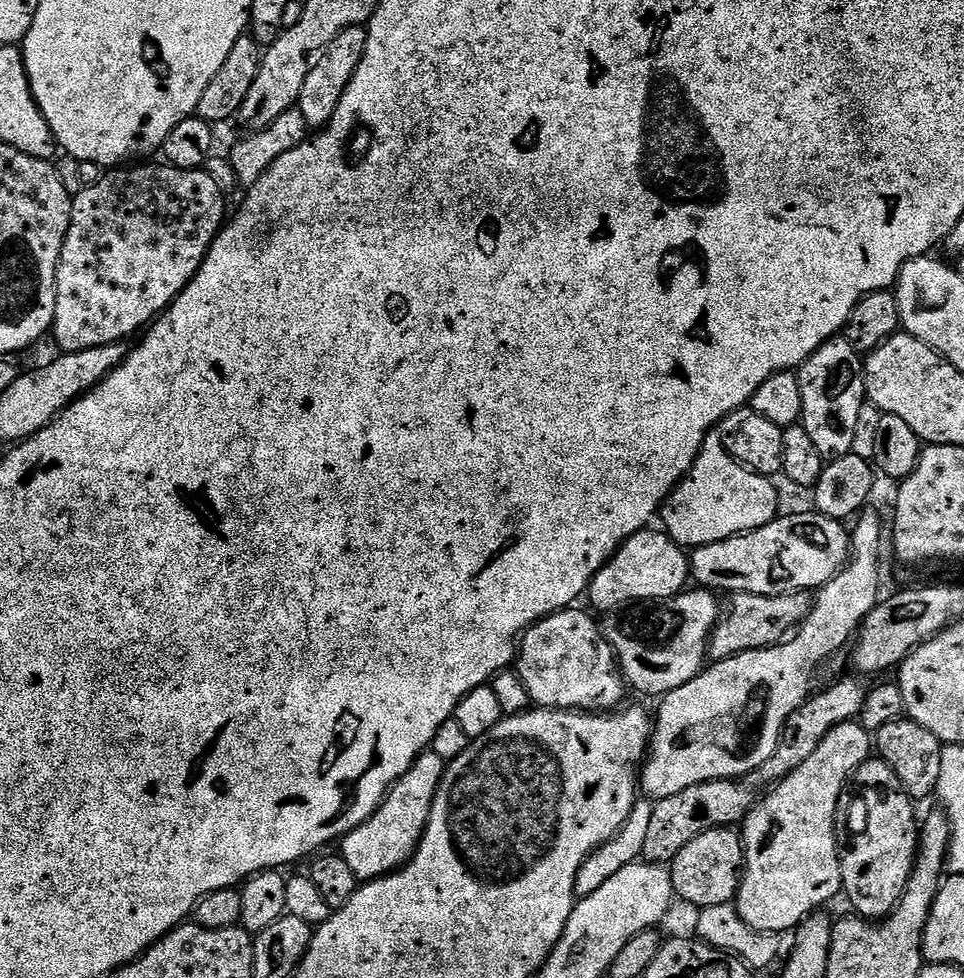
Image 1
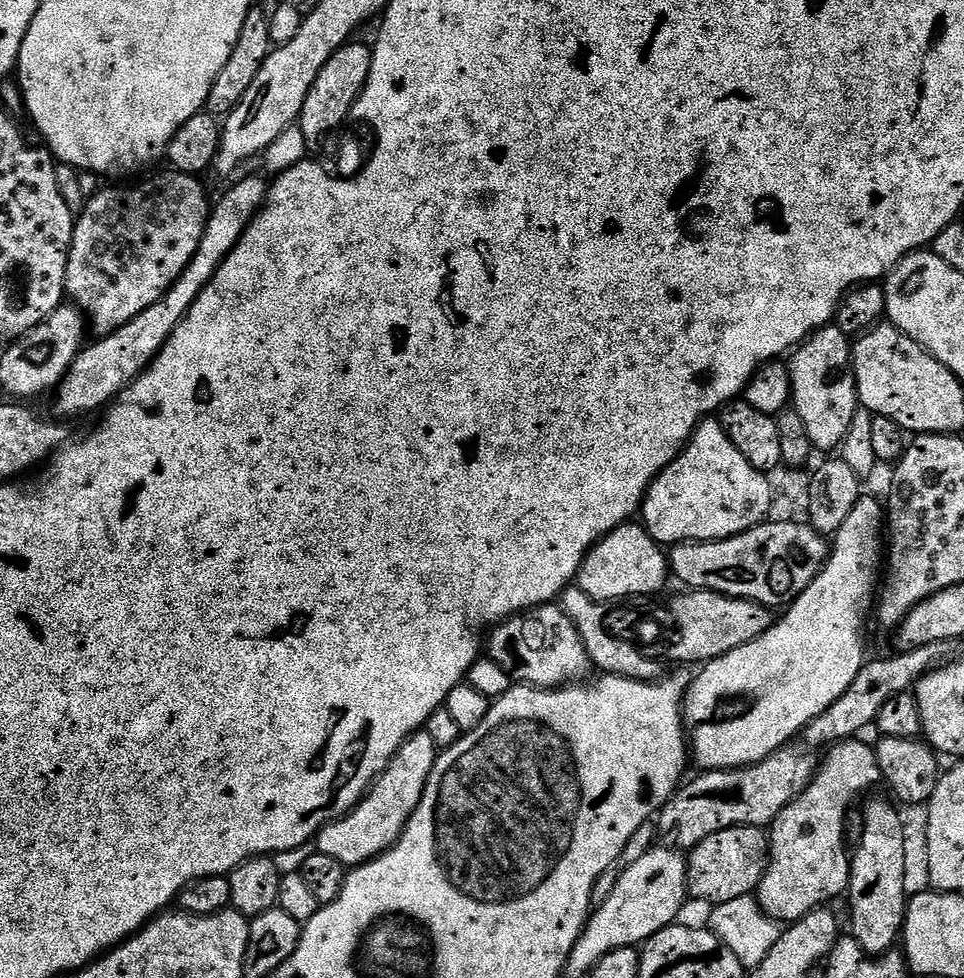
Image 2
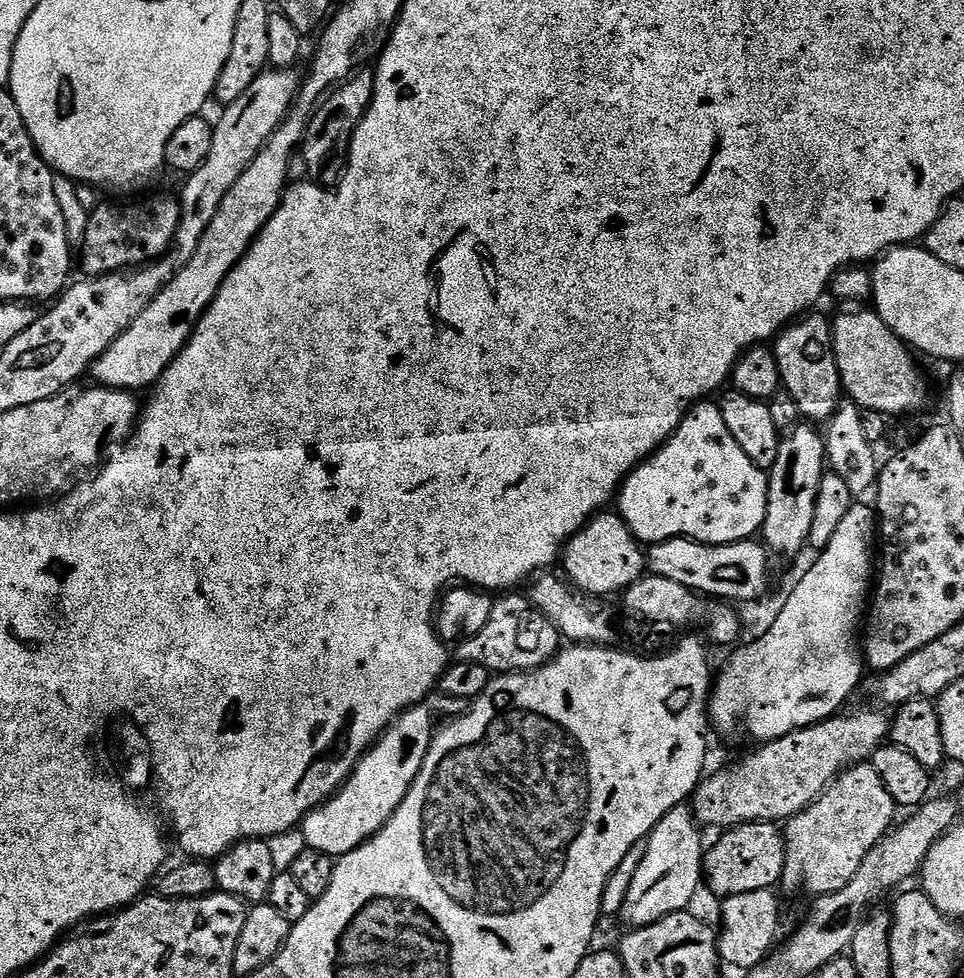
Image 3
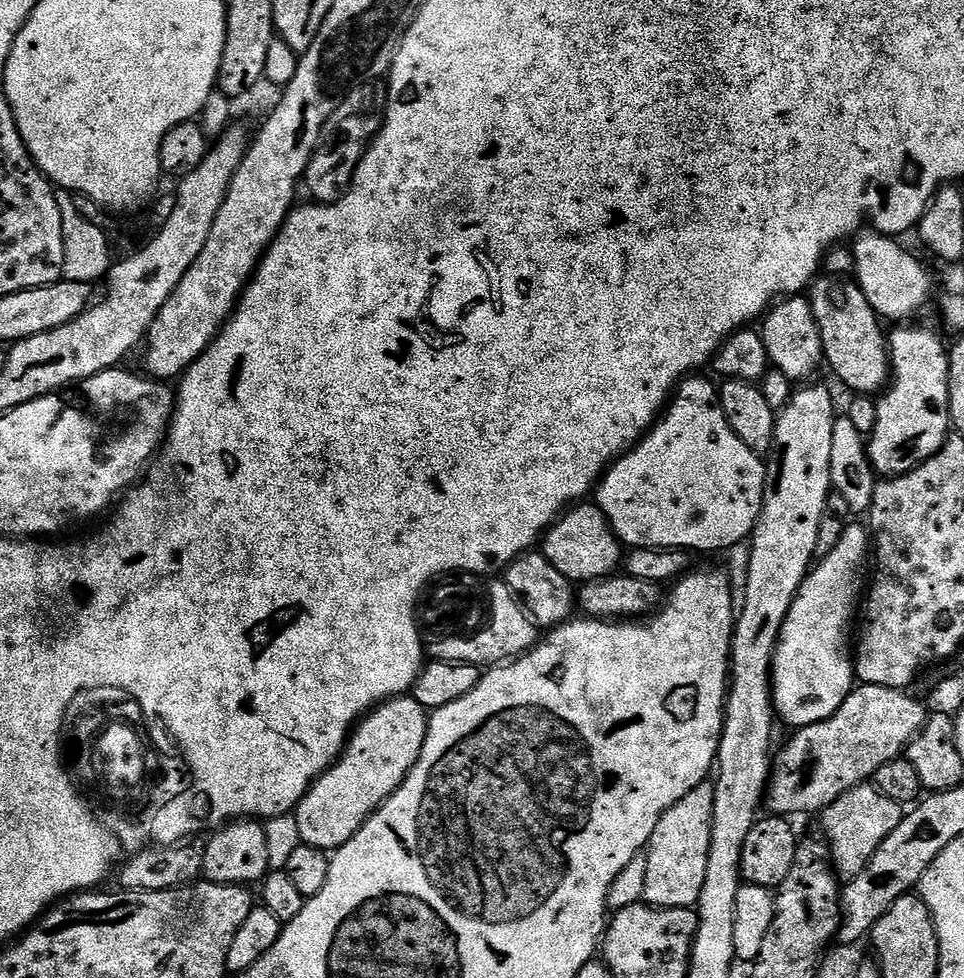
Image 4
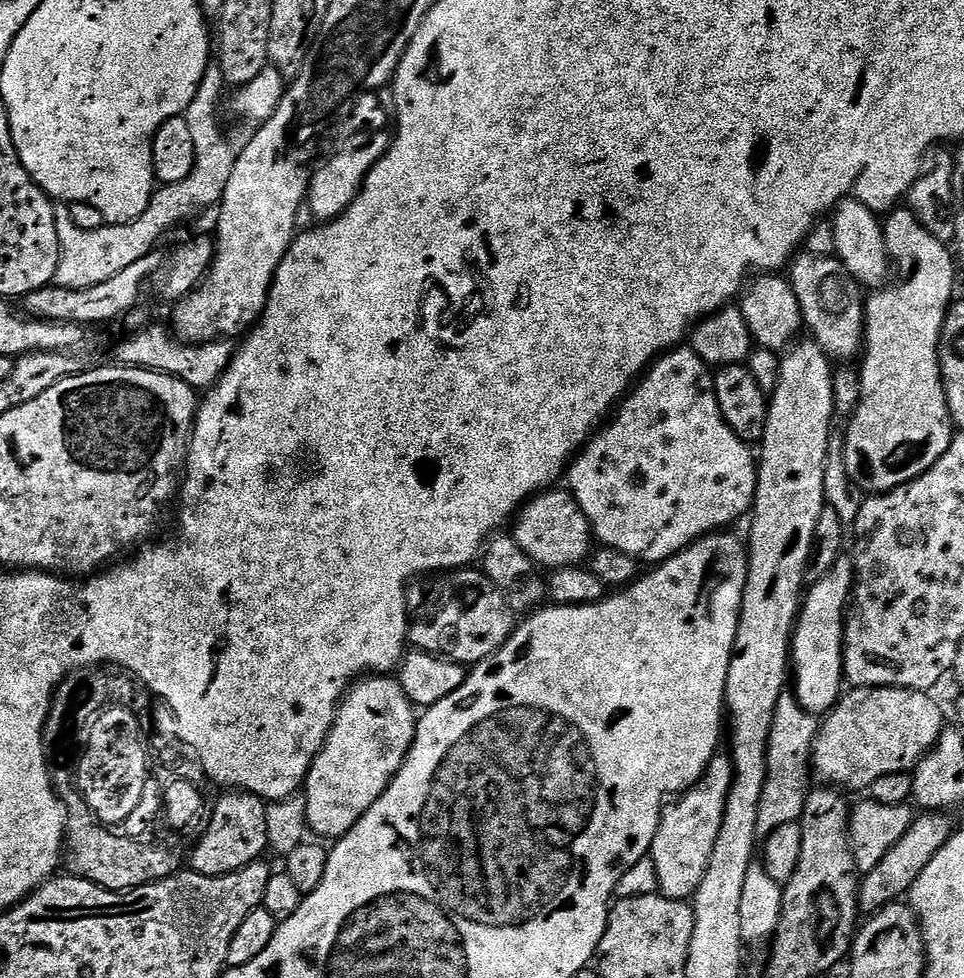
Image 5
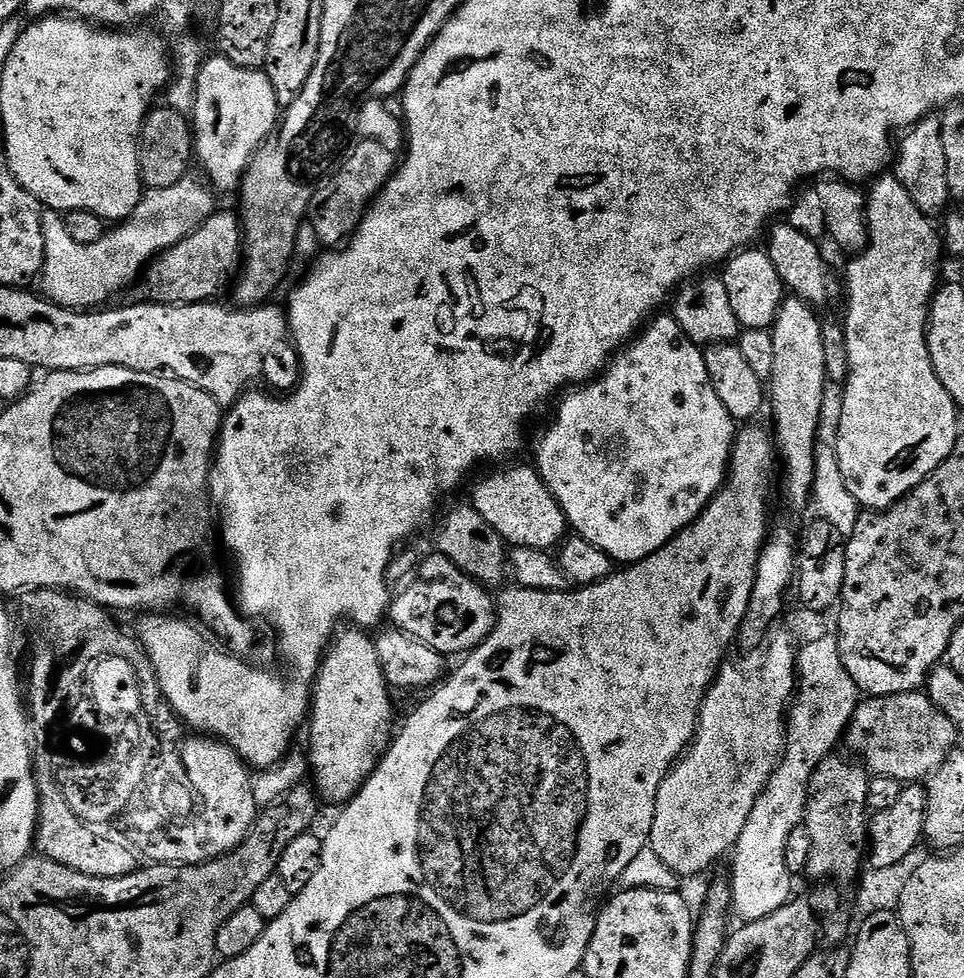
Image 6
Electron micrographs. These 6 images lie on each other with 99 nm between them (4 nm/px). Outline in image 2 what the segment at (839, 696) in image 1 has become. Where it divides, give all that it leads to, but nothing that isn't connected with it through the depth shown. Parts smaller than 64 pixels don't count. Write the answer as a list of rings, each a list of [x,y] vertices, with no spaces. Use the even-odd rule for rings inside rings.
[[[931,644],[900,650],[897,651],[897,656],[884,656],[881,660],[869,659],[862,666],[862,670],[858,670],[858,678],[850,682],[850,690],[846,690],[846,694],[842,694],[842,698],[838,698],[834,706],[822,710],[818,718],[814,718],[804,727],[803,743],[809,749],[824,750],[840,743],[841,740],[859,737],[863,733],[860,732],[863,728],[871,729],[875,725],[882,706],[886,706],[886,702],[890,702],[894,694],[912,692],[916,683],[945,659],[944,651],[946,651],[945,645]]]

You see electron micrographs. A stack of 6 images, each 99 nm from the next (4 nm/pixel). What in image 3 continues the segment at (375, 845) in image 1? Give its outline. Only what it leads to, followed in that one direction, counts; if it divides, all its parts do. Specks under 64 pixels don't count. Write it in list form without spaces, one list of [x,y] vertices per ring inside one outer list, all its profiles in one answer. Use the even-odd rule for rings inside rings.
[[[428,706],[407,708],[401,712],[356,763],[344,785],[326,803],[304,817],[302,831],[309,848],[339,858],[368,843],[368,839],[390,822],[398,806],[402,806],[410,786],[414,786],[414,778],[418,778],[432,745],[432,712],[424,707]]]

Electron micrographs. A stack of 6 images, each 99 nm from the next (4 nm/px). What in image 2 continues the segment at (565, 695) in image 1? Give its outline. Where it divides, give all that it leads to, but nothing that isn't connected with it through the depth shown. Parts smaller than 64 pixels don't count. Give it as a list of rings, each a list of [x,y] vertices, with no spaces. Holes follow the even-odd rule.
[[[559,603],[541,604],[538,608],[530,608],[523,615],[517,614],[503,620],[501,624],[495,625],[491,629],[492,637],[486,640],[487,655],[502,670],[506,670],[513,681],[519,682],[524,686],[534,688],[559,688],[561,686],[572,686],[577,682],[584,682],[589,679],[588,676],[594,672],[594,665],[574,622],[566,618],[564,609]]]

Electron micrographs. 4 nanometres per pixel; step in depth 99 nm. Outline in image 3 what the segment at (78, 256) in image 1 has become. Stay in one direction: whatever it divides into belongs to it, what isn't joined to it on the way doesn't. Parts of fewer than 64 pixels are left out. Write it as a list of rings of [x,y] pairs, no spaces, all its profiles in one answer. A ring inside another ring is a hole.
[[[156,196],[153,200],[140,200],[137,204],[101,203],[90,213],[82,237],[84,268],[89,277],[99,278],[135,270],[167,254],[176,238],[180,225],[179,199]]]

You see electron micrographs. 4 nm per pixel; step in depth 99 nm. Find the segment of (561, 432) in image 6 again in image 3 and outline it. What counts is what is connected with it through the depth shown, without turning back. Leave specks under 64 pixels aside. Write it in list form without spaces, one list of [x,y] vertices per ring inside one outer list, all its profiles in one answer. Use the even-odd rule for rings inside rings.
[[[701,402],[694,404],[692,409],[684,415],[684,421],[678,426],[678,430],[674,430],[671,438],[657,452],[653,452],[644,463],[636,465],[632,473],[624,479],[618,493],[618,505],[620,504],[618,515],[627,522],[628,529],[635,534],[637,540],[644,546],[666,542],[679,536],[684,537],[685,540],[696,540],[699,544],[733,544],[739,540],[753,539],[763,529],[767,501],[768,473],[761,470],[758,466],[754,466],[754,462],[750,462],[750,458],[746,458],[746,454],[742,451],[742,446],[738,446],[738,442],[734,442],[734,434],[730,434],[730,429],[726,427],[726,422],[722,419],[722,410],[719,403]]]

